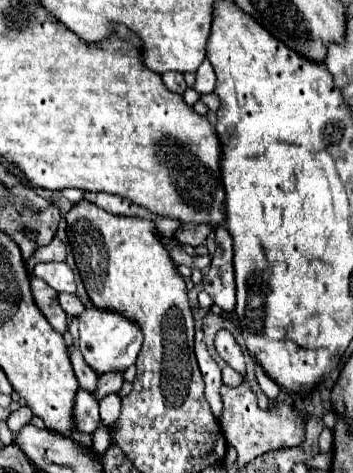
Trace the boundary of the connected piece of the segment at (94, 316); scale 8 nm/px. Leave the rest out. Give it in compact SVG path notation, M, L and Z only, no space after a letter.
M87 308L81 316L77 316L77 320L79 320L81 352L93 372L97 374L123 372L135 362L143 342L143 332L135 322L123 318L121 314L113 314L109 310L99 308Z

